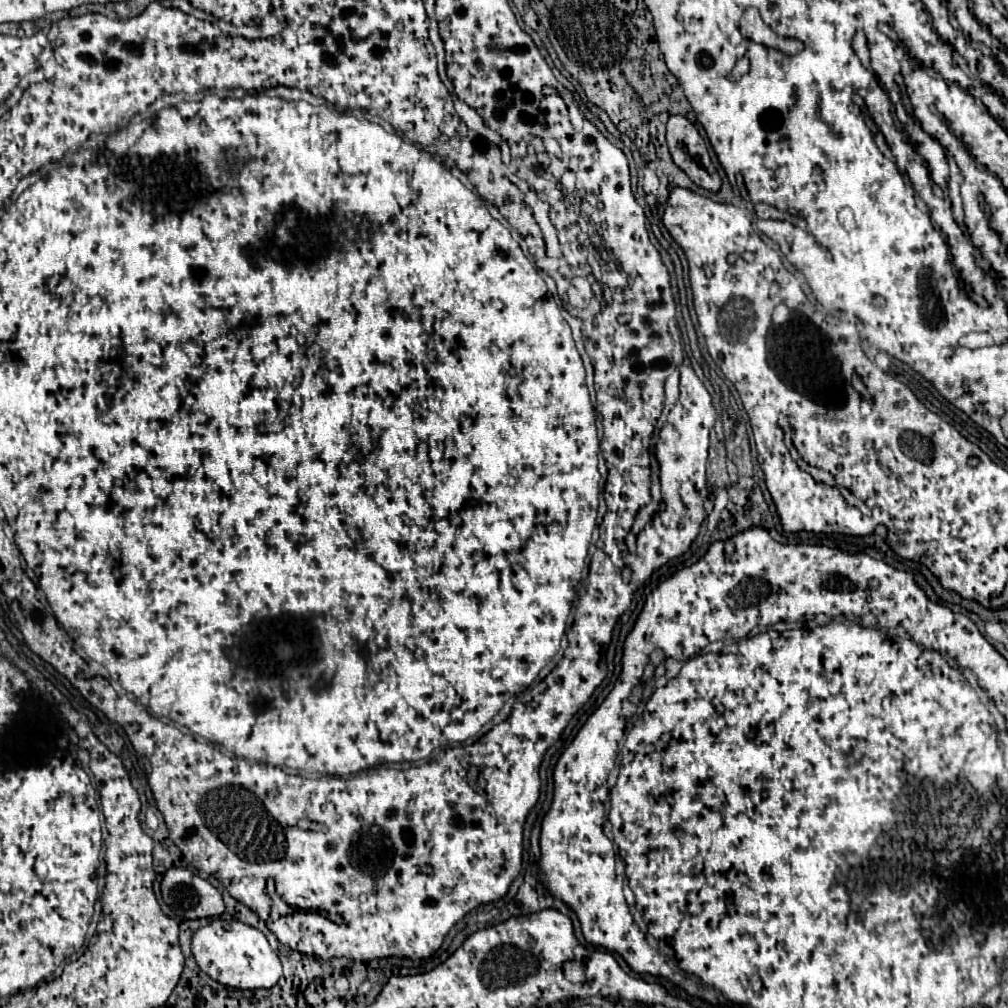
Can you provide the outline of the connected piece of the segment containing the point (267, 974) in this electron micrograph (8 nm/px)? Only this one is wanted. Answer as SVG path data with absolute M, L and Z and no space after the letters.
M213 920L207 926L199 928L193 934L191 952L197 960L201 972L209 974L213 980L237 988L237 990L257 990L257 988L271 988L281 978L281 962L277 954L271 950L267 938L237 920Z

